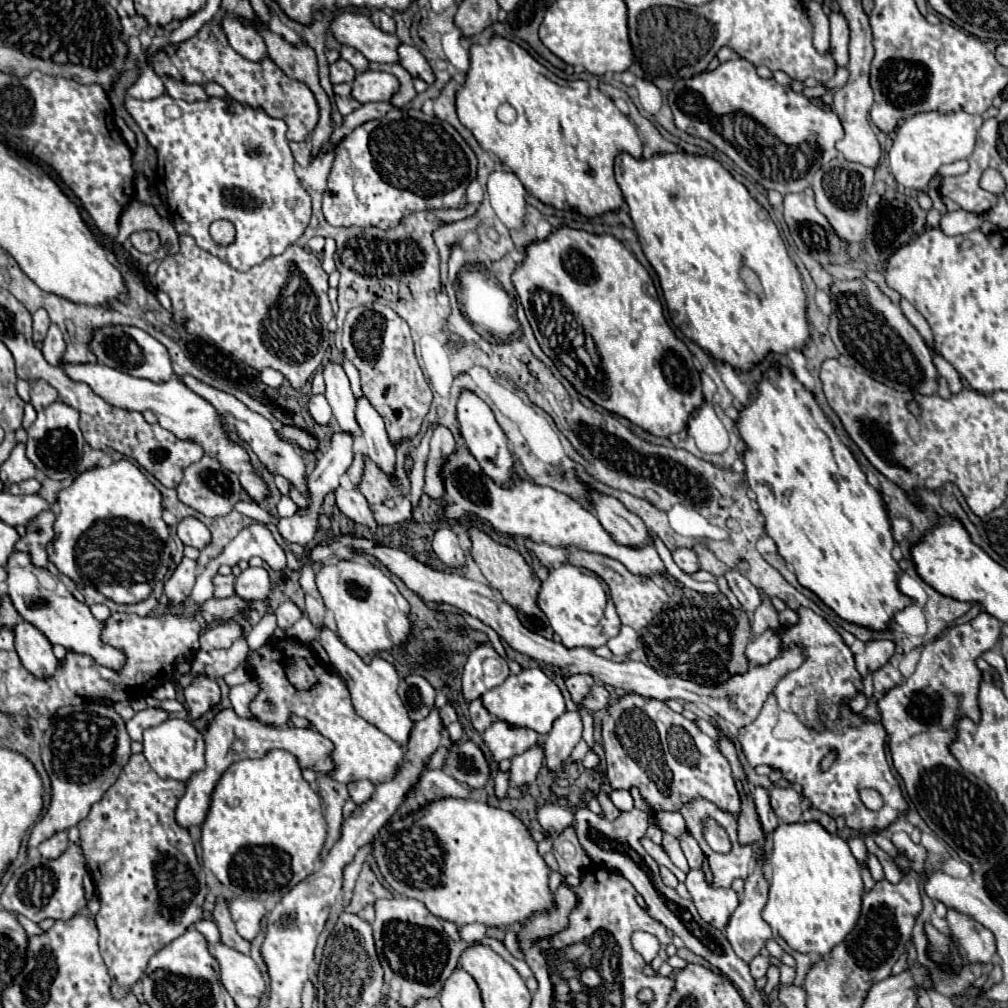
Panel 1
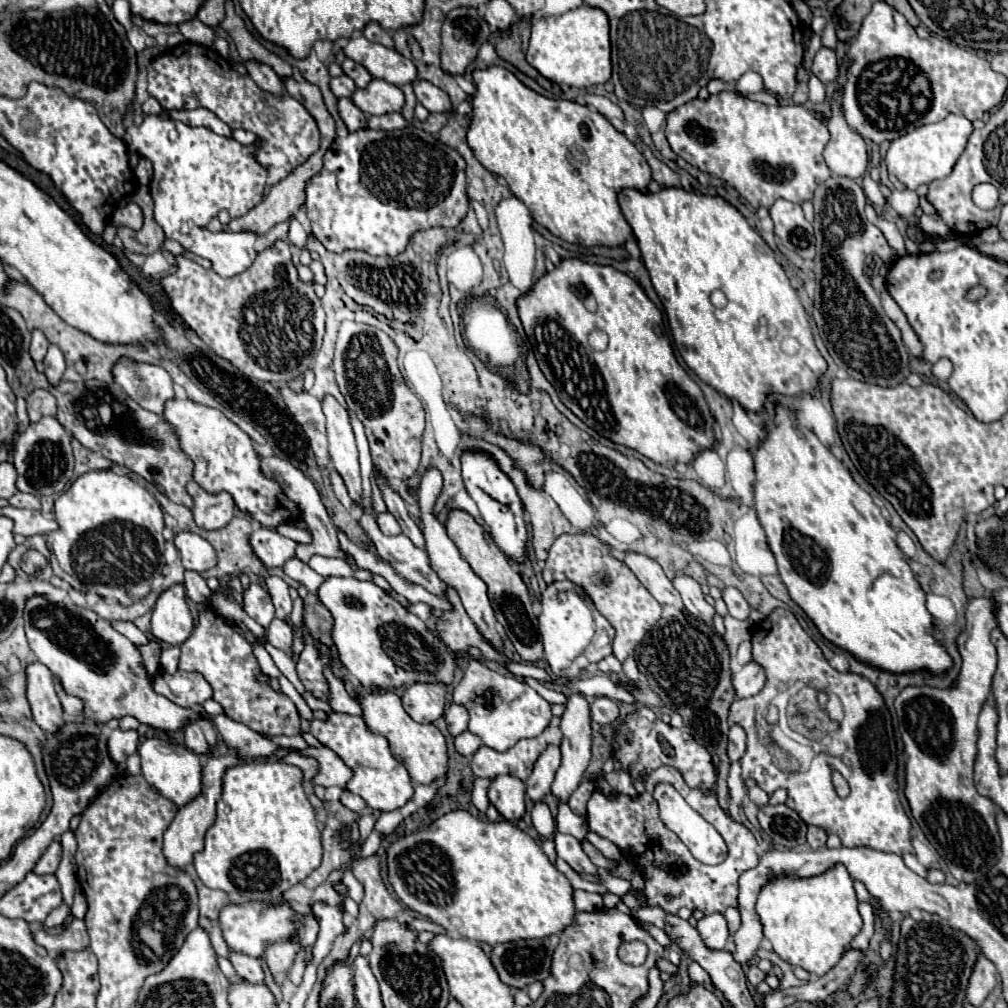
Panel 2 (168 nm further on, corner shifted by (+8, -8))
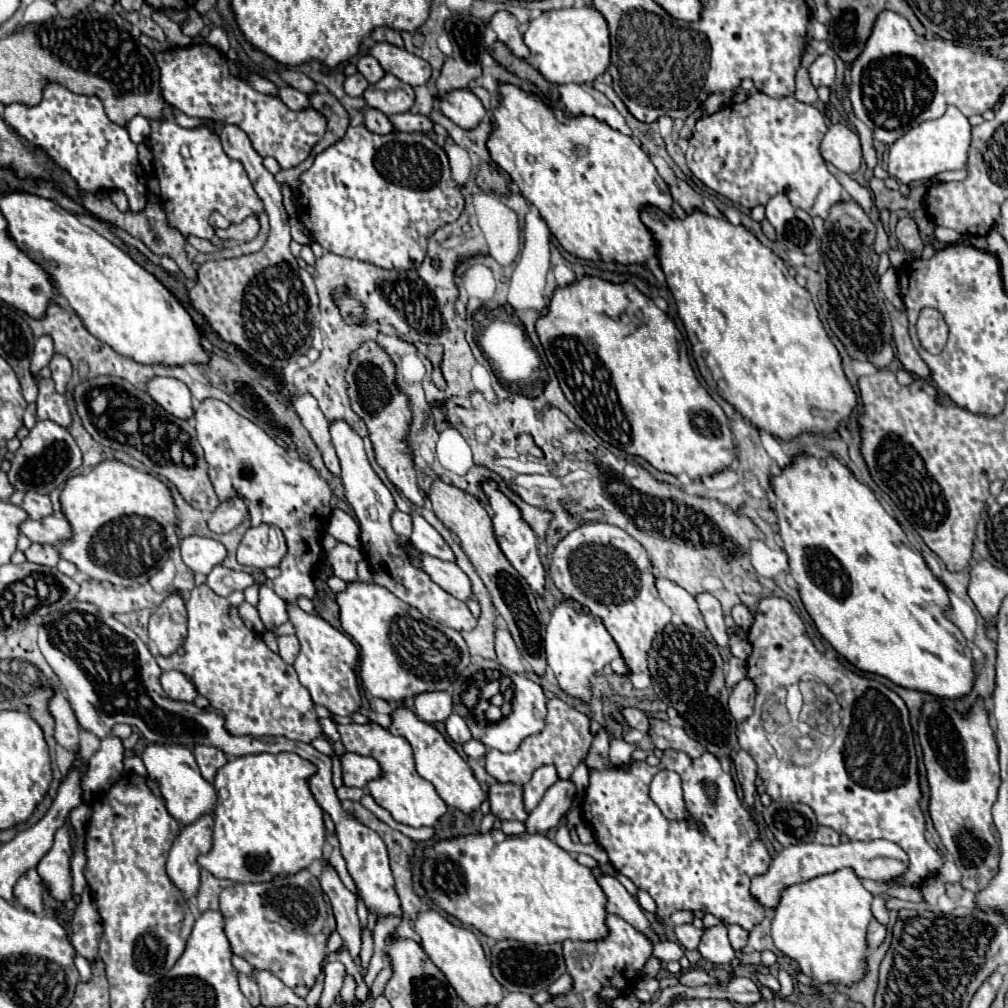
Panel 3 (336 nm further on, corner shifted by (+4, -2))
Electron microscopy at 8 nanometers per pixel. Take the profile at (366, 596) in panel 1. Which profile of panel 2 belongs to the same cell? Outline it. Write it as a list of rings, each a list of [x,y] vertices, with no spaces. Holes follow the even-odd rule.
[[[327,577],[317,597],[333,615],[333,643],[341,663],[361,681],[363,687],[405,687],[417,681],[443,683],[453,681],[455,657],[449,647],[435,639],[425,623],[401,607],[381,587],[355,577]]]

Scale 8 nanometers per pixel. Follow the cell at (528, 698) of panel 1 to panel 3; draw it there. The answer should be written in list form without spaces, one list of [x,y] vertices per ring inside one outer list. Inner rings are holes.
[[[505,671],[505,675],[513,681],[513,711],[511,711],[509,717],[503,717],[503,719],[497,721],[497,723],[489,723],[489,725],[485,725],[485,727],[479,727],[477,719],[473,719],[473,717],[469,715],[469,709],[461,703],[463,681],[457,681],[457,683],[455,683],[453,709],[455,709],[457,715],[461,715],[461,717],[465,719],[467,727],[469,727],[471,733],[473,733],[473,739],[481,741],[481,743],[483,743],[485,747],[489,747],[489,749],[497,749],[497,751],[503,751],[503,753],[511,753],[511,751],[515,751],[515,749],[521,745],[521,741],[523,741],[525,737],[535,735],[535,733],[541,733],[543,721],[545,721],[545,715],[547,715],[547,707],[545,707],[547,697],[545,697],[541,685],[535,683],[535,681],[531,681],[529,677],[511,673],[511,671]]]

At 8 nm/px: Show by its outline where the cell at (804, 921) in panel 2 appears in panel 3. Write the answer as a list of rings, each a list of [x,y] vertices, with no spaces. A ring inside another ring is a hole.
[[[839,869],[783,891],[781,903],[775,909],[771,935],[775,947],[797,961],[801,973],[817,983],[855,985],[867,975],[867,925],[873,895],[861,885],[861,879],[851,869]]]

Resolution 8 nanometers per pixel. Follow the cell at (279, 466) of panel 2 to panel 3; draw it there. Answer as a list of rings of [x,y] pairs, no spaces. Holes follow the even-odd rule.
[[[337,543],[335,549],[331,549],[327,553],[327,561],[333,565],[335,575],[339,579],[343,579],[345,583],[349,581],[357,581],[357,573],[355,573],[355,565],[363,559],[363,553],[355,547],[349,547],[345,543]]]

